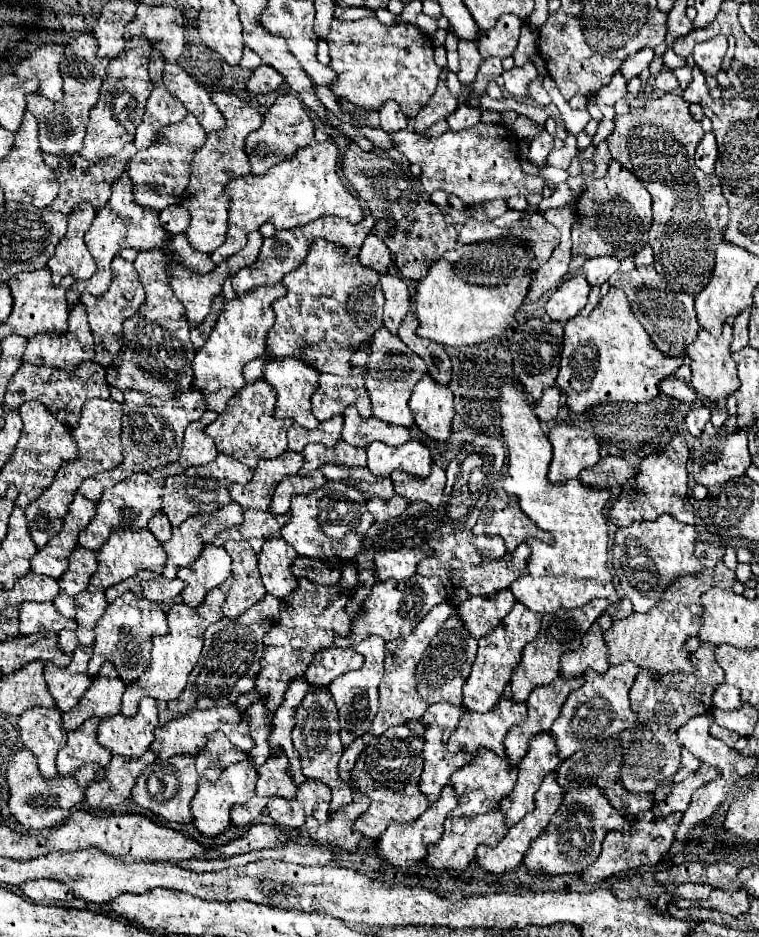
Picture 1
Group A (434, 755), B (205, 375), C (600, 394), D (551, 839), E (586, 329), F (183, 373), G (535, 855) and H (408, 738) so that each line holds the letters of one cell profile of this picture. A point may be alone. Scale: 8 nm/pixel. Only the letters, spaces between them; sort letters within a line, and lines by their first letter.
A
B
C E
D G
F
H

